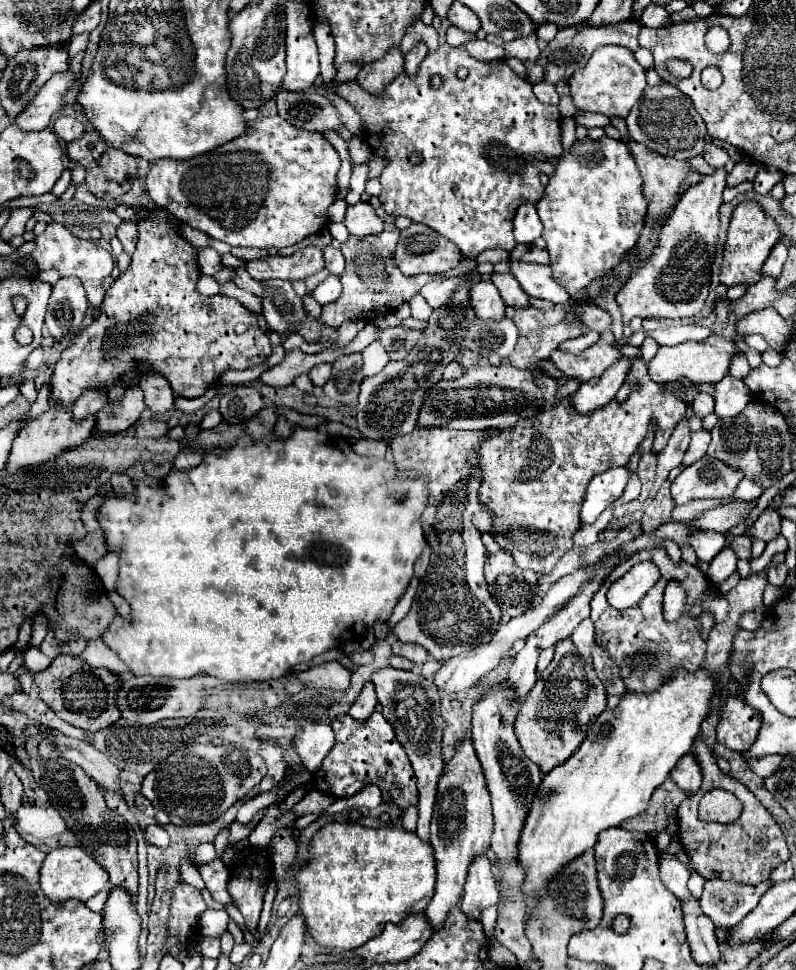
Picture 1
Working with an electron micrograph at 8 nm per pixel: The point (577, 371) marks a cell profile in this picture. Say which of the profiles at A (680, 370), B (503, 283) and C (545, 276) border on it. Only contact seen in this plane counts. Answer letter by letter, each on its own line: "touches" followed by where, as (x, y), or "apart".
A: apart
B: apart
C: apart

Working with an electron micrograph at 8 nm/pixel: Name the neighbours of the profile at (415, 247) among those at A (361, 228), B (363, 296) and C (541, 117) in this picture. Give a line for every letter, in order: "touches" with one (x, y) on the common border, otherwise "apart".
A: apart
B: touches (399, 268)
C: touches (441, 235)

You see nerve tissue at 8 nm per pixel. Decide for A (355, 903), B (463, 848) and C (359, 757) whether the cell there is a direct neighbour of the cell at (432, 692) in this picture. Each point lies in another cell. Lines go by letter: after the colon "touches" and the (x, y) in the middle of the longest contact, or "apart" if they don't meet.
A: touches (420, 837)
B: touches (435, 799)
C: touches (405, 753)

